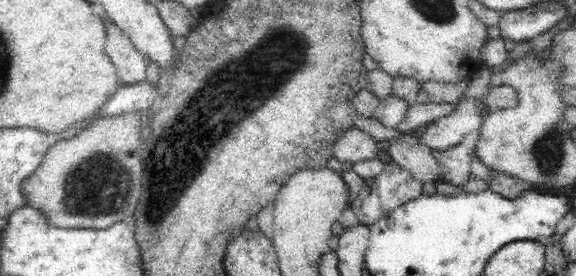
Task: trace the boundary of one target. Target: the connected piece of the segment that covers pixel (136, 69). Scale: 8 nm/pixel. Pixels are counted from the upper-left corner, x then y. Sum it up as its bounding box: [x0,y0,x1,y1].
[103,19,149,85]

